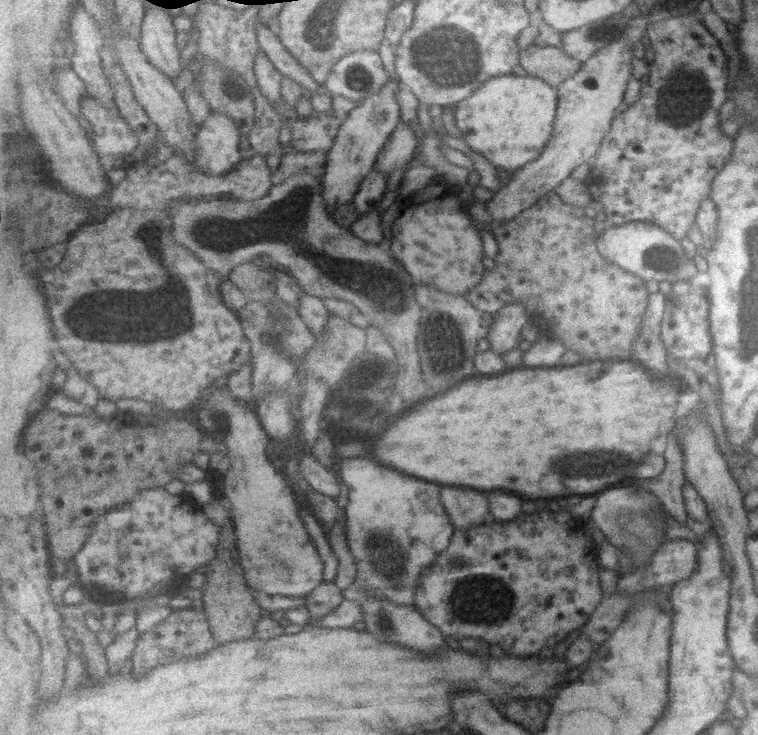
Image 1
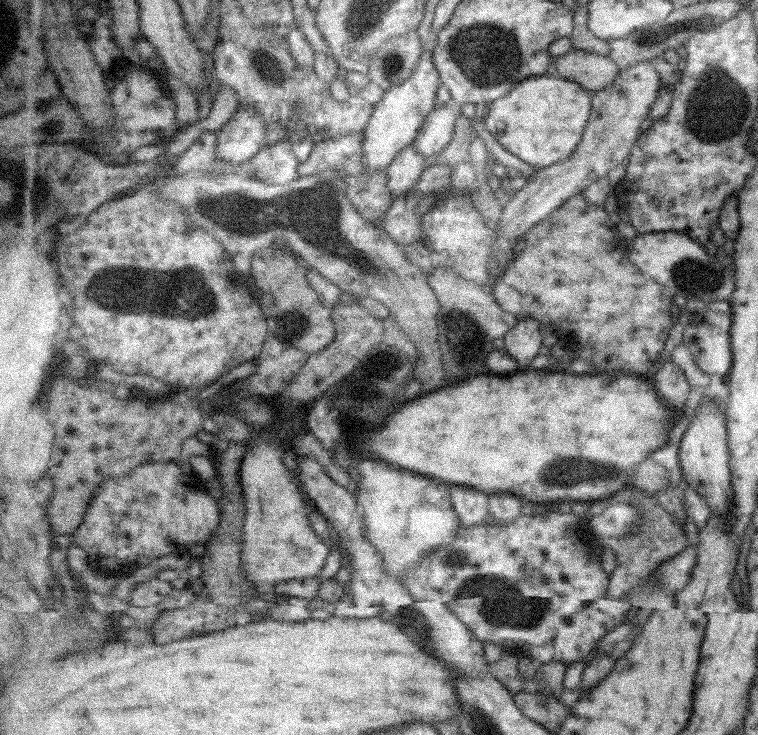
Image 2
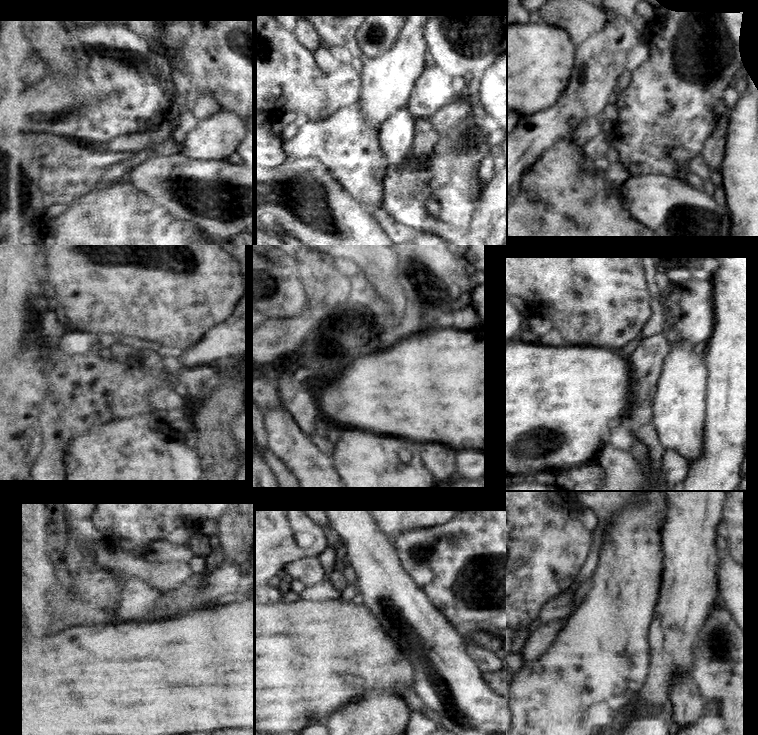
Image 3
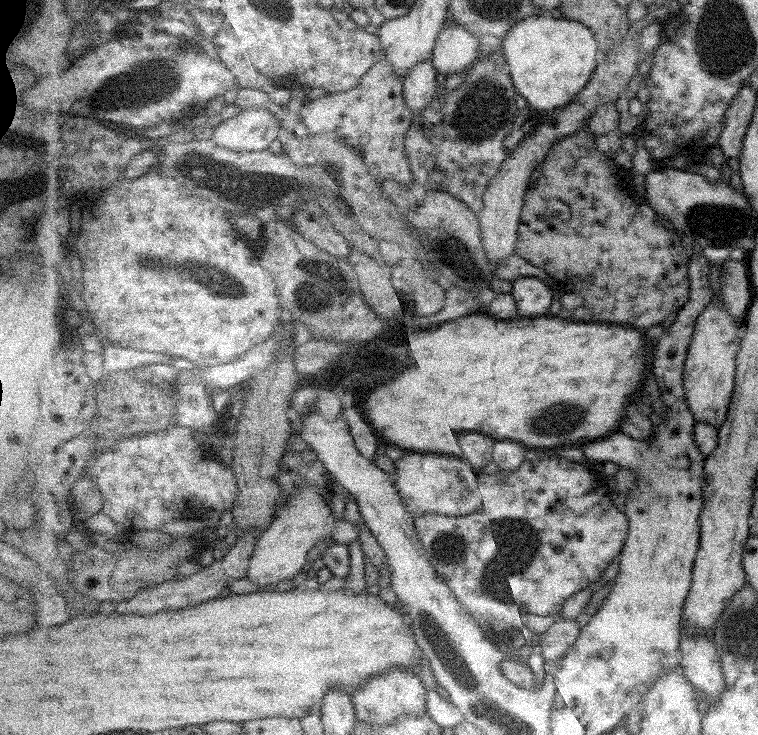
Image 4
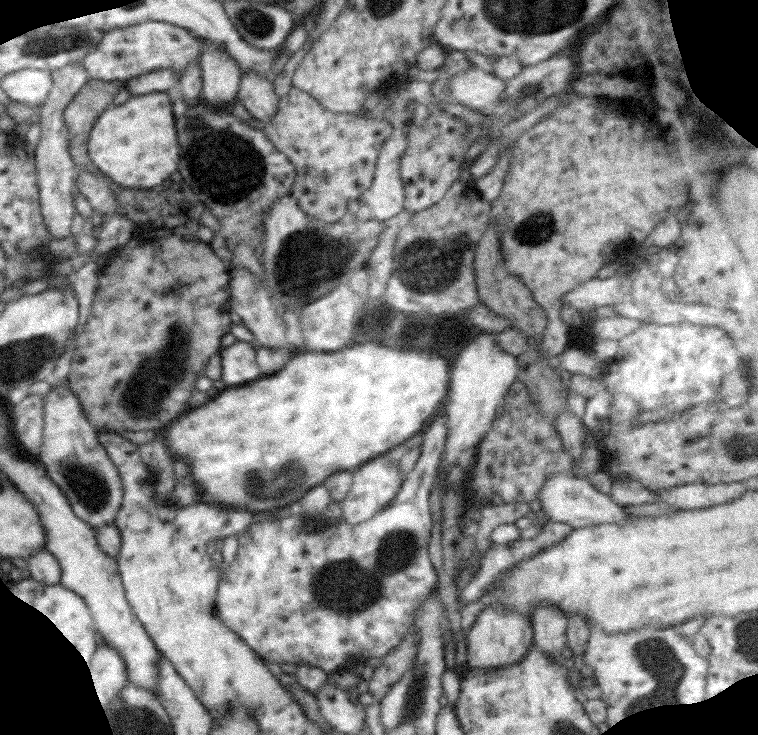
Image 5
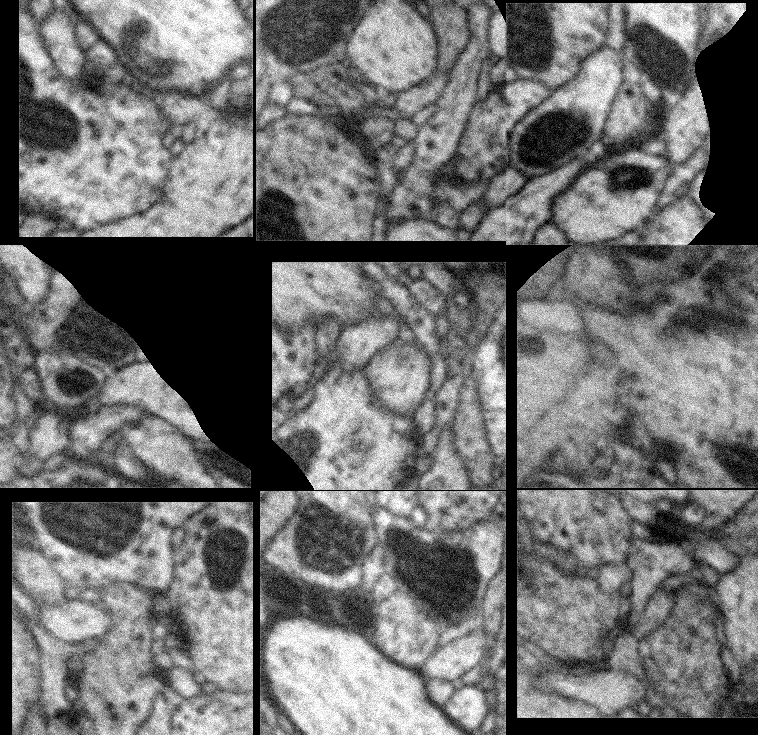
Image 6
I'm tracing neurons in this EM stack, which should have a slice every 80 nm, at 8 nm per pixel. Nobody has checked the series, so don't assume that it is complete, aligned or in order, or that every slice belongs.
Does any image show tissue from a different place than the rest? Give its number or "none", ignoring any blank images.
none

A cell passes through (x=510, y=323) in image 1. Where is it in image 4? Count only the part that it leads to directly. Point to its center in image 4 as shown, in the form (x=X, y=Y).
(x=535, y=298)

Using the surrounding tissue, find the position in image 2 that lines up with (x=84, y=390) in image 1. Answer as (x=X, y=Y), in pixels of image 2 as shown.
(x=101, y=362)

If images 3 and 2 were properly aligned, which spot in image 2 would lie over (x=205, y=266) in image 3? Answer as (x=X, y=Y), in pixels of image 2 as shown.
(x=225, y=312)

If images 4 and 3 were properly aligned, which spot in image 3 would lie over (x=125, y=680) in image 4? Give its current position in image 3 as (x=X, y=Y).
(x=120, y=689)

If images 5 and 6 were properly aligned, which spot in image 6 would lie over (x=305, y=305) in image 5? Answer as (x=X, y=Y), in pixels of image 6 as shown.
(x=430, y=625)

